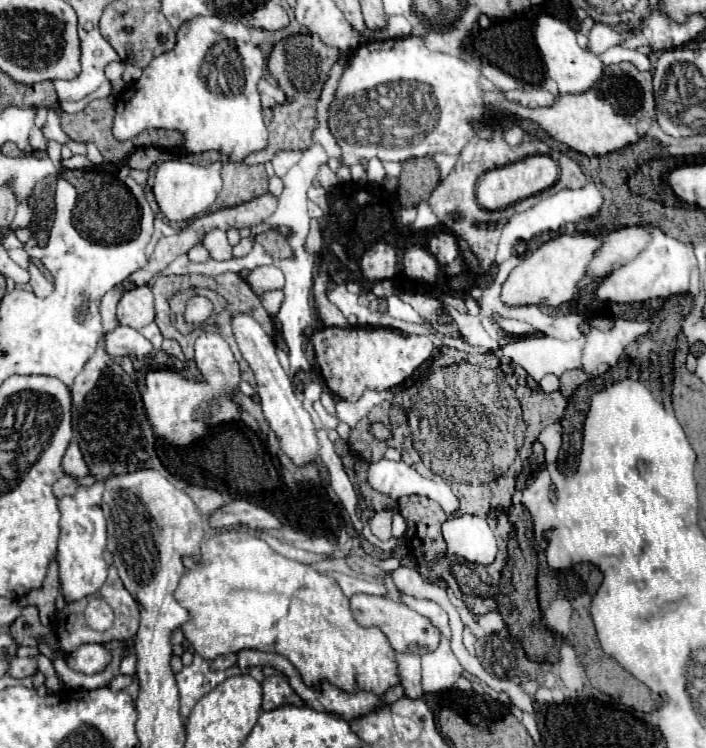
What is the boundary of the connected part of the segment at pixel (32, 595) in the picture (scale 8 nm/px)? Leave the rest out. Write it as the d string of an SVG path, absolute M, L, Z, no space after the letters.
M53 560L49 564L49 570L47 570L47 576L43 580L43 586L29 592L25 598L21 598L21 606L27 606L27 604L35 604L39 608L39 616L41 616L41 624L49 624L55 614L55 602L57 602L57 596L59 596L59 564L57 560Z

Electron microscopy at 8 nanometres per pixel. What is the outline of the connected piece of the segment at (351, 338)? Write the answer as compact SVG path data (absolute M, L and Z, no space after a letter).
M323 328L311 336L311 342L327 386L343 400L357 400L367 388L387 390L399 386L435 350L429 336L407 336L387 328Z

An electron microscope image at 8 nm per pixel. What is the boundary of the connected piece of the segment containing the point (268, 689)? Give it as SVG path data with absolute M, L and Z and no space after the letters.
M281 674L267 676L261 686L263 686L263 710L273 710L273 708L279 708L283 704L295 704L295 706L303 706L305 704L291 690L287 678L281 676Z

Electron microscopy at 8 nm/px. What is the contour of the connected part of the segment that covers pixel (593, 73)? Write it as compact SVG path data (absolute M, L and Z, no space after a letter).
M539 16L535 40L537 40L539 52L545 60L547 72L557 82L561 94L585 92L601 80L601 74L603 74L601 60L595 54L577 46L576 32L573 28L569 28L567 22L553 18L553 16Z

